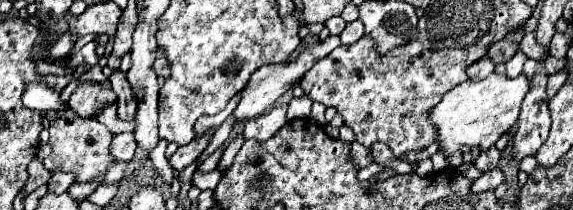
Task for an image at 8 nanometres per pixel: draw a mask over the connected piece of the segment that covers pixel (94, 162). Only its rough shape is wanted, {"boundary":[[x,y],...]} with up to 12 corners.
{"boundary":[[71,108],[47,110],[49,172],[93,182],[117,160],[113,134]]}

